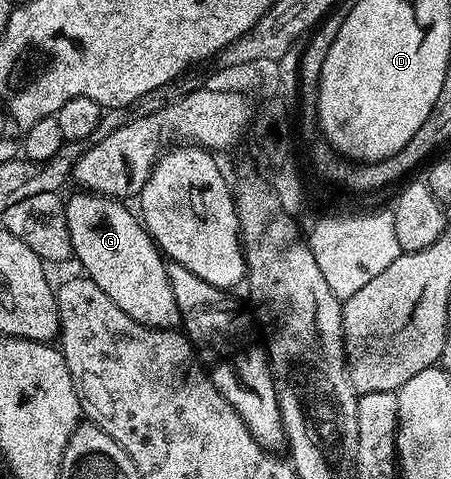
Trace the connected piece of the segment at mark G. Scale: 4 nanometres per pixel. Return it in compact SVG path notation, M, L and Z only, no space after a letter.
M84 189L74 192L65 199L65 216L75 259L85 270L82 272L95 281L95 285L99 285L99 289L103 289L103 293L107 293L127 317L164 331L176 328L181 314L179 305L175 305L175 293L171 293L171 281L165 268L167 259L145 230L144 222L134 212L133 216L122 200L95 195Z

